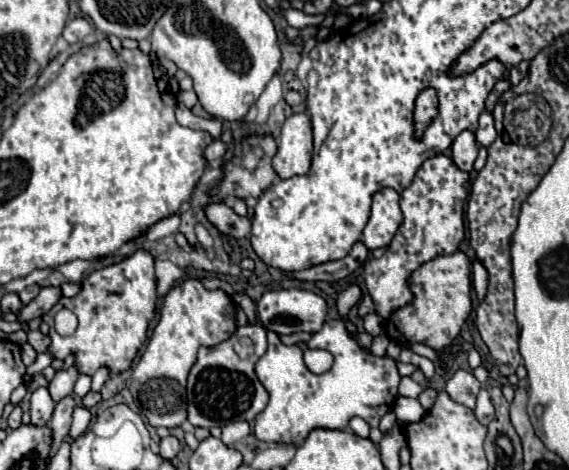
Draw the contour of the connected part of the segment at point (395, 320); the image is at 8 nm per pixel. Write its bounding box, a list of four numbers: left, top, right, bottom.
[385,252,471,350]

